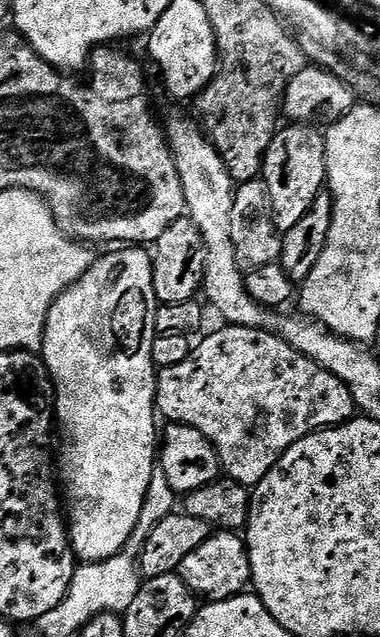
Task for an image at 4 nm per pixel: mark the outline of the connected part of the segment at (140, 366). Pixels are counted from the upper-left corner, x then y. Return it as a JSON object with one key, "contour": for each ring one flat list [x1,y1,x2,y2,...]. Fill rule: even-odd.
{"contour":[[117,247,114,253,105,253,94,260,93,265,74,285,64,289,55,299,51,311,47,315,45,334,41,340,40,356,43,358,49,378,53,380,55,394,55,421,59,426,59,452,55,457,55,469,59,474,59,489,63,494,63,509,67,514,69,546,73,549,74,558,78,562,102,561,111,559,111,555,122,552,125,544,135,531,135,523,139,523,139,511,143,511,143,503,147,495,147,487,151,487,155,462,159,457,159,425,157,429,157,374,158,370,151,359,151,343,157,336,155,315,159,304,153,286,153,258,141,247]]}

